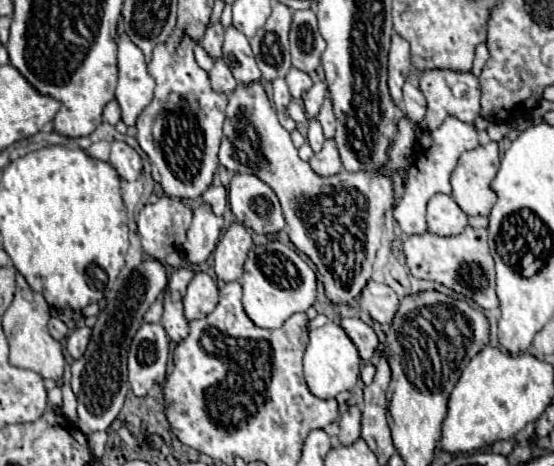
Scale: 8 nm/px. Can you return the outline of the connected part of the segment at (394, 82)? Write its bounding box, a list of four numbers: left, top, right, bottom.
[388,35,410,105]

